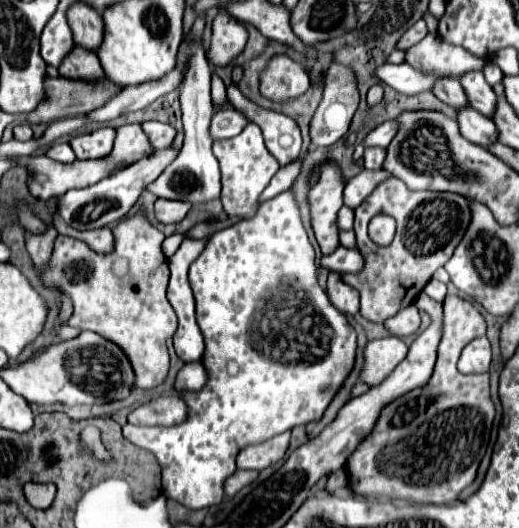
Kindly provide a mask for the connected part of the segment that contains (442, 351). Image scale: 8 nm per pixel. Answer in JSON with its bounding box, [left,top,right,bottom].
[347,295,495,503]

